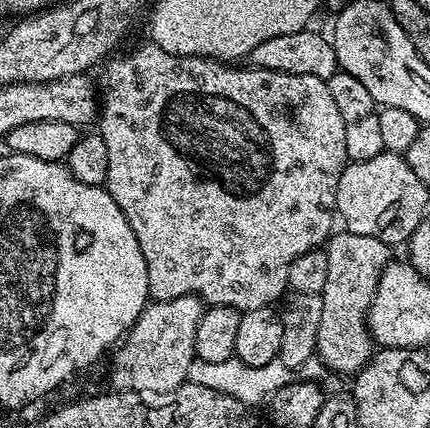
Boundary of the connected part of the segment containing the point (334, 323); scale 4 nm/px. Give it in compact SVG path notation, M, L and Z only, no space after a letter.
M338 230L326 241L324 251L328 258L328 279L321 294L316 356L334 372L357 374L376 351L376 345L370 339L366 316L370 312L382 272L392 262L392 248L380 242L380 238L368 238L368 234Z

